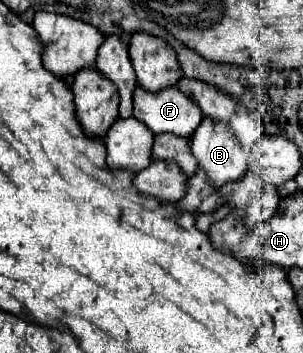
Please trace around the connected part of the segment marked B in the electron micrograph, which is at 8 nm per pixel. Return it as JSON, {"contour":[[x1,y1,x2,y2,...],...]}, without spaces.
{"contour":[[203,117,199,127,195,129,195,135,191,137,191,149,199,161,199,167,207,173,207,177,211,179,215,187,221,187,227,181,241,179,249,169,249,153,241,149,241,143,233,135,231,127,223,121,213,121,213,119]]}

